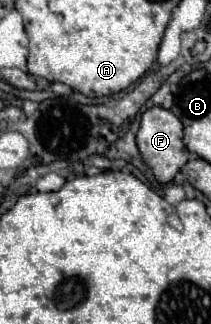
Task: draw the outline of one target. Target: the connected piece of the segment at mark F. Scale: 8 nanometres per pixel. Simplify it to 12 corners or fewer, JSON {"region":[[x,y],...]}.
{"region":[[172,111],[142,113],[136,143],[160,183],[190,159]]}

